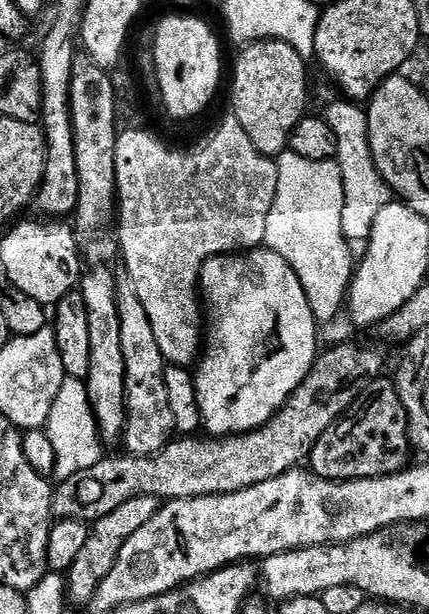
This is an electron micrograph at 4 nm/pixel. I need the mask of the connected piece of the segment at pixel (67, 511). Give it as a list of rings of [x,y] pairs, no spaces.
[[[342,343],[339,347],[330,347],[321,352],[315,359],[308,377],[290,394],[290,401],[282,410],[272,416],[257,431],[247,431],[244,435],[229,437],[178,437],[166,444],[165,449],[156,455],[145,457],[125,457],[126,459],[110,459],[103,457],[92,469],[84,469],[72,477],[61,480],[53,488],[55,520],[80,519],[95,521],[108,517],[108,513],[119,509],[120,505],[134,498],[156,498],[159,501],[172,499],[195,499],[205,495],[227,495],[248,489],[252,485],[260,485],[264,481],[272,481],[272,477],[280,477],[284,473],[295,470],[310,458],[312,449],[320,437],[331,425],[341,417],[378,379],[383,378],[386,367],[386,355],[378,347],[357,347],[354,343]]]

